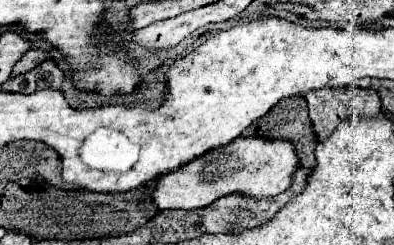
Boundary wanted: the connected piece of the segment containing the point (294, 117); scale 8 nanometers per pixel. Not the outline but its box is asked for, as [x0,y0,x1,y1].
[242,95,318,169]

